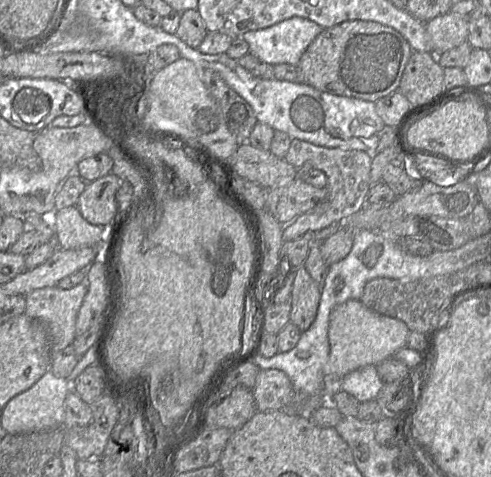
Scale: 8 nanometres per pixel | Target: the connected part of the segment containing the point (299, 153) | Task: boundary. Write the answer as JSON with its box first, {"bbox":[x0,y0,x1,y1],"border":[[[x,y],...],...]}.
{"bbox":[282,139,371,243],"border":[[[292,139],[289,150],[284,158],[289,164],[299,169],[304,163],[310,163],[314,169],[324,172],[327,176],[327,197],[313,209],[296,217],[289,224],[282,224],[283,243],[302,237],[307,232],[320,231],[330,225],[339,225],[346,218],[361,210],[371,188],[370,170],[371,154],[361,150],[345,150],[327,148],[310,142]]]}

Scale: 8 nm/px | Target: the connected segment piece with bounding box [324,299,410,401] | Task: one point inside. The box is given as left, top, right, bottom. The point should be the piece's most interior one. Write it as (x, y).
(358, 336)

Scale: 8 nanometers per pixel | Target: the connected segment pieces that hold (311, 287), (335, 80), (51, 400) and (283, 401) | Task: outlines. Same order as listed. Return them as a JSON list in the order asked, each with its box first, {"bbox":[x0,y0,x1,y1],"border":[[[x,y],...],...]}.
[{"bbox":[290,266,321,332],"border":[[[304,266],[297,269],[291,291],[290,322],[303,332],[316,318],[321,289]]]},{"bbox":[298,20,413,102],"border":[[[349,20],[323,31],[298,62],[302,83],[320,91],[376,102],[398,90],[413,50],[394,28],[367,20]]]},{"bbox":[2,369,72,434],"border":[[[49,369],[29,389],[8,401],[2,409],[2,427],[8,434],[23,434],[63,427],[65,420],[64,402],[70,390],[72,390],[70,381],[67,378],[56,377]]]},{"bbox":[252,370,294,410],"border":[[[261,370],[252,389],[256,410],[280,410],[292,404],[294,388],[285,372]]]}]

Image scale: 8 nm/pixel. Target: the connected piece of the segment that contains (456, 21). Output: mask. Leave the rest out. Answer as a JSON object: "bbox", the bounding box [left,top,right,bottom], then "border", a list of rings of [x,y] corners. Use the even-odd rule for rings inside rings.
{"bbox":[425,11,469,56],"border":[[[451,11],[426,22],[425,27],[431,51],[436,56],[468,39],[469,20]]]}

